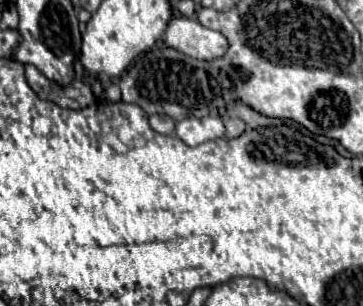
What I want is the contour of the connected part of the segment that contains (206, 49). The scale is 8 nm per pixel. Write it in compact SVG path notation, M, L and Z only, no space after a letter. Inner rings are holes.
M174 16L168 22L164 44L196 60L220 58L228 48L220 32L204 28L196 18L186 16Z

